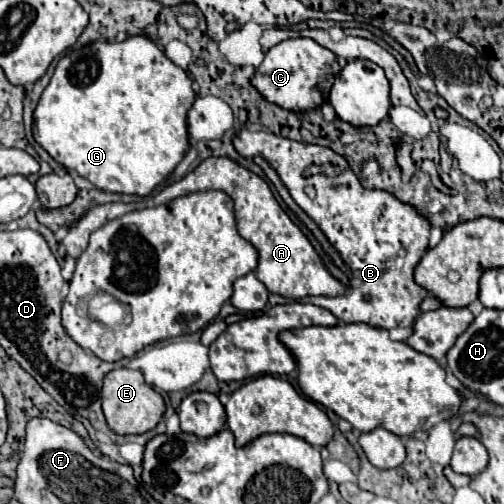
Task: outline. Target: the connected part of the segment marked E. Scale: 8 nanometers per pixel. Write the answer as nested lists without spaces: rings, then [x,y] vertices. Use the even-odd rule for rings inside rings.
[[[114,369],[104,377],[102,389],[102,409],[108,421],[108,427],[116,435],[142,435],[154,429],[164,413],[164,399],[156,393],[146,381],[140,371],[134,369]]]

